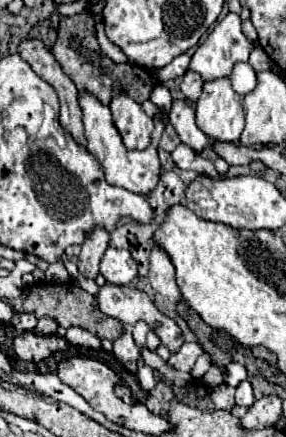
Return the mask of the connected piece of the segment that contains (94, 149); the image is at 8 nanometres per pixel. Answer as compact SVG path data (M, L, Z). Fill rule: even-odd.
M79 91L79 107L83 111L83 125L85 125L85 139L87 139L87 151L99 161L101 169L105 171L105 177L111 185L123 187L127 191L133 193L149 193L151 189L155 189L157 181L159 181L159 163L157 163L157 143L161 139L163 133L163 121L157 121L157 129L153 131L153 141L147 149L143 151L129 151L125 149L119 131L113 125L111 119L111 111L109 107L103 107L101 101L97 101L97 97L93 97L91 93Z

